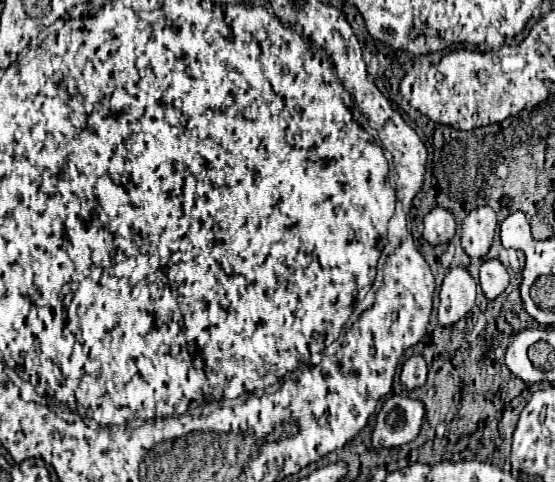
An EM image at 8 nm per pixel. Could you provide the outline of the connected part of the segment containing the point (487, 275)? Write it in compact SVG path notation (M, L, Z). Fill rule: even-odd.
M486 260L480 266L480 286L488 300L498 298L508 286L508 272L500 260Z

